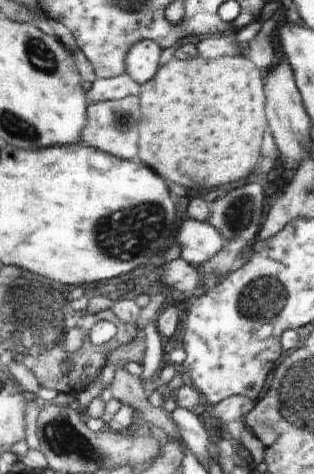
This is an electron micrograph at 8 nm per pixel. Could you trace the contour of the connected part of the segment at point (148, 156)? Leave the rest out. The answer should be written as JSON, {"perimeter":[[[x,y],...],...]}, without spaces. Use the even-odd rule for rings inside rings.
{"perimeter":[[[243,54],[219,56],[218,58],[206,60],[197,55],[190,60],[173,58],[167,61],[149,82],[141,85],[141,93],[138,95],[142,99],[141,137],[143,139],[139,139],[139,151],[143,151],[143,155],[139,155],[141,161],[147,163],[149,167],[155,167],[155,171],[159,171],[159,175],[163,175],[163,179],[167,179],[169,183],[183,185],[185,189],[215,190],[219,185],[229,185],[240,179],[245,179],[251,172],[259,168],[261,140],[268,126],[264,112],[266,97],[263,74],[248,56]]]}

